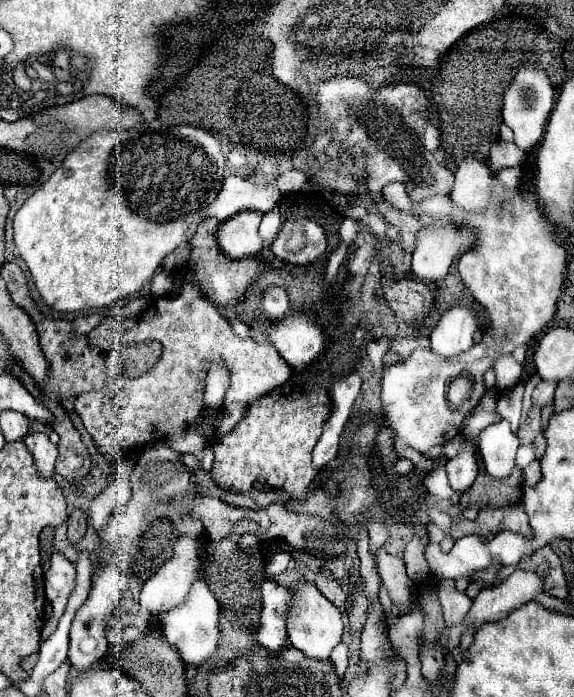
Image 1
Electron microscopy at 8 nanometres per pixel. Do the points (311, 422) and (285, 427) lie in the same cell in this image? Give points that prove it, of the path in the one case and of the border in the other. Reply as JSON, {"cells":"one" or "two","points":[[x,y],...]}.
{"cells":"one","points":[[306,424]]}

